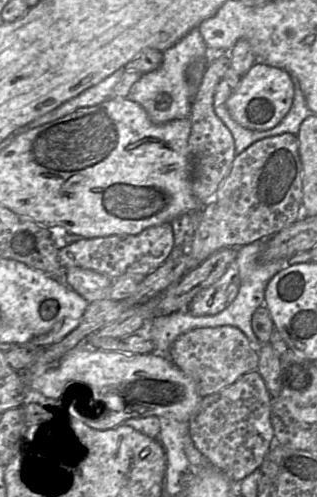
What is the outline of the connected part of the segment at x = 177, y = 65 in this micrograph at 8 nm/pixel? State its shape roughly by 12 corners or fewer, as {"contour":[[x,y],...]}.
{"contour":[[194,28],[126,98],[155,124],[189,118],[187,68],[212,53]]}

